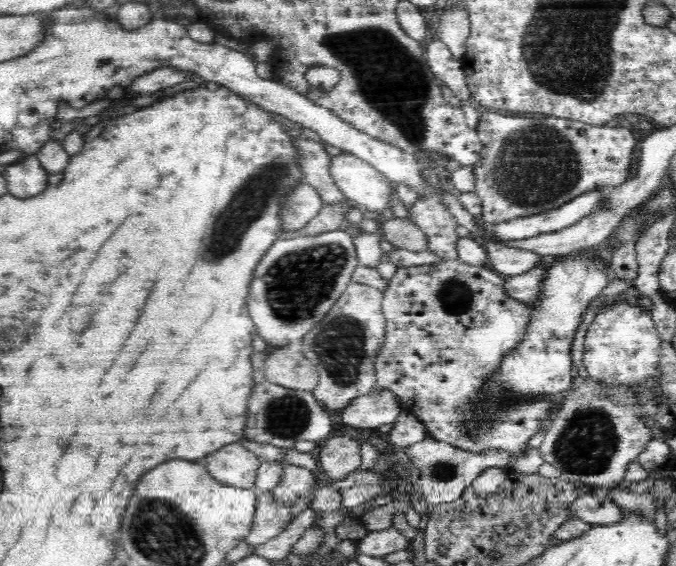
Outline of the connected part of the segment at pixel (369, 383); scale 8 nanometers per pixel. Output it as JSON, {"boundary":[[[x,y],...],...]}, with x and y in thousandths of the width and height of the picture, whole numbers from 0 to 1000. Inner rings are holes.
{"boundary":[[[521,496],[484,560],[444,602],[444,620],[464,643],[472,663],[463,698],[482,723],[506,724],[519,707],[544,696],[558,682],[555,640],[571,594],[565,534],[565,516]]]}

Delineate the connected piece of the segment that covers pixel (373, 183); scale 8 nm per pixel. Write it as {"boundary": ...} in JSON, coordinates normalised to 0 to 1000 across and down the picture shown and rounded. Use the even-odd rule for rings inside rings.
{"boundary":[[[512,267],[499,269],[503,274],[488,284],[488,311],[510,350],[550,373],[577,369],[580,334],[574,314],[538,281]]]}

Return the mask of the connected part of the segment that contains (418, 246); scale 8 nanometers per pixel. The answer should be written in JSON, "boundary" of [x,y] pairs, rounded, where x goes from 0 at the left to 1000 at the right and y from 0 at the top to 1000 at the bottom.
{"boundary":[[[564,387],[561,410],[581,435],[608,443],[630,443],[629,413],[605,387]]]}

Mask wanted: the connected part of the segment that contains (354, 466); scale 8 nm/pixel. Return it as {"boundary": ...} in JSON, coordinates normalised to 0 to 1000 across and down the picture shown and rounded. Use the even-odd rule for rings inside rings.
{"boundary":[[[494,770],[475,784],[472,813],[481,837],[493,850],[531,830],[533,783],[518,770]]]}

